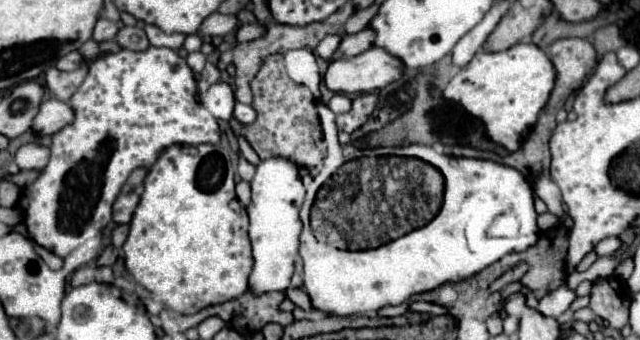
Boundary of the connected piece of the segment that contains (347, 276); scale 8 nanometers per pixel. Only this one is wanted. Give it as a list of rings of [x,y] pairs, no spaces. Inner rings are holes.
[[[428,145],[390,147],[386,155],[418,157],[440,169],[446,179],[442,209],[426,227],[374,251],[342,251],[322,245],[316,239],[300,239],[304,289],[314,309],[344,317],[378,311],[386,305],[400,305],[416,293],[432,291],[444,283],[464,281],[500,261],[504,255],[524,251],[538,241],[534,191],[518,169],[488,159],[440,155]],[[508,209],[516,213],[520,233],[498,233],[498,227],[494,227],[496,215]]]

